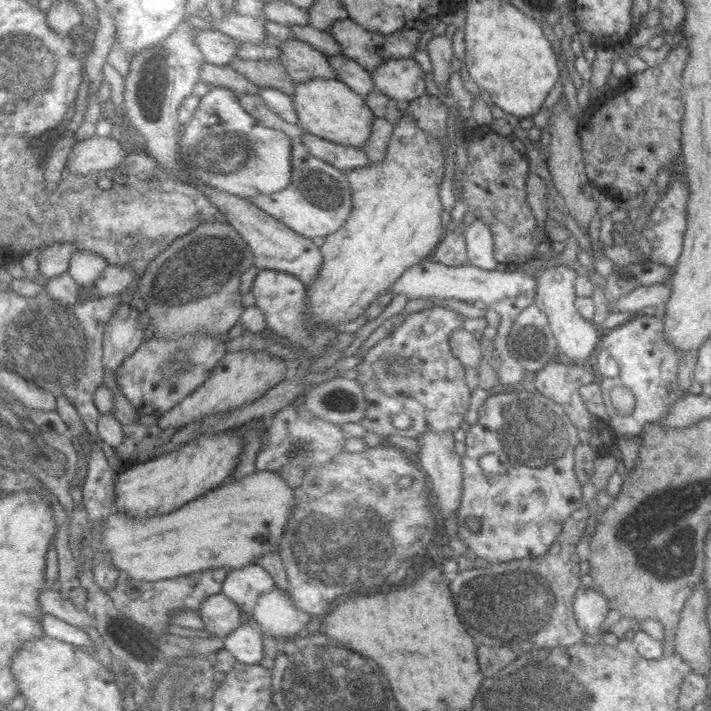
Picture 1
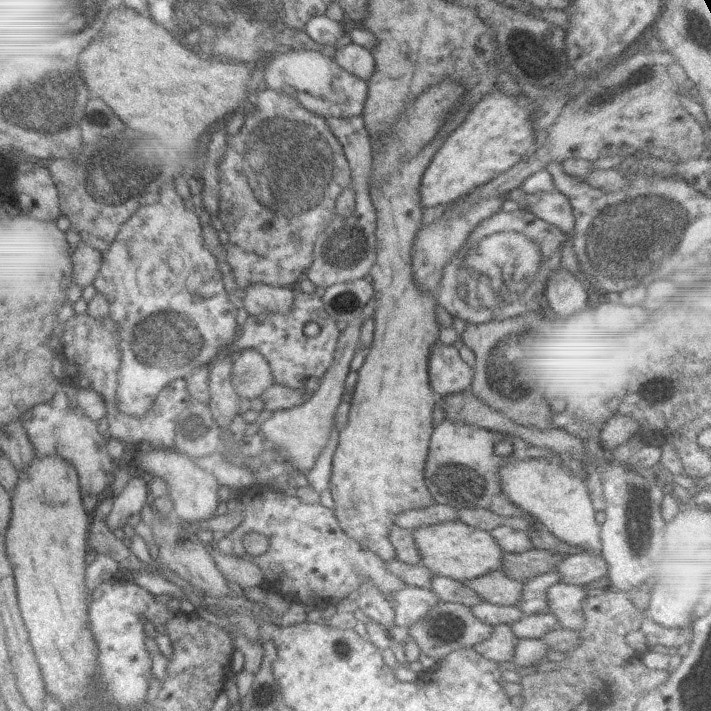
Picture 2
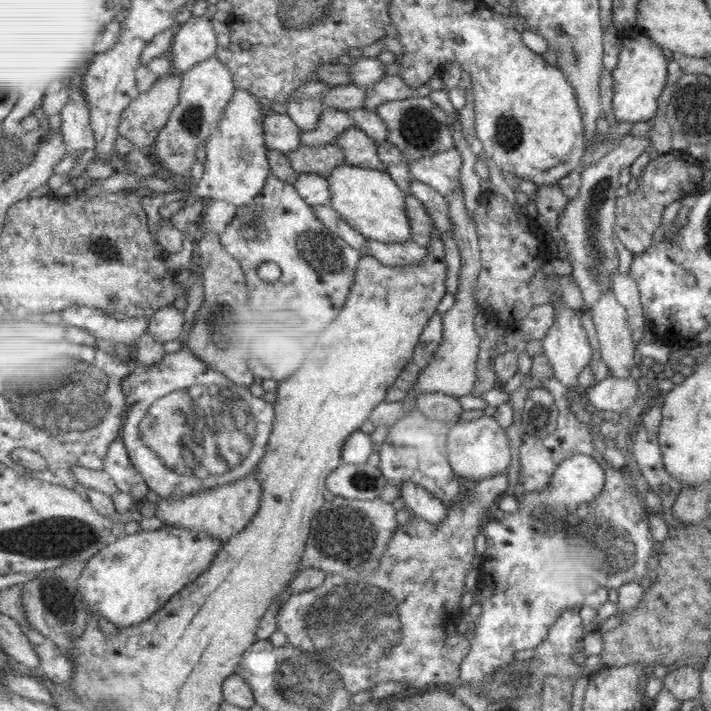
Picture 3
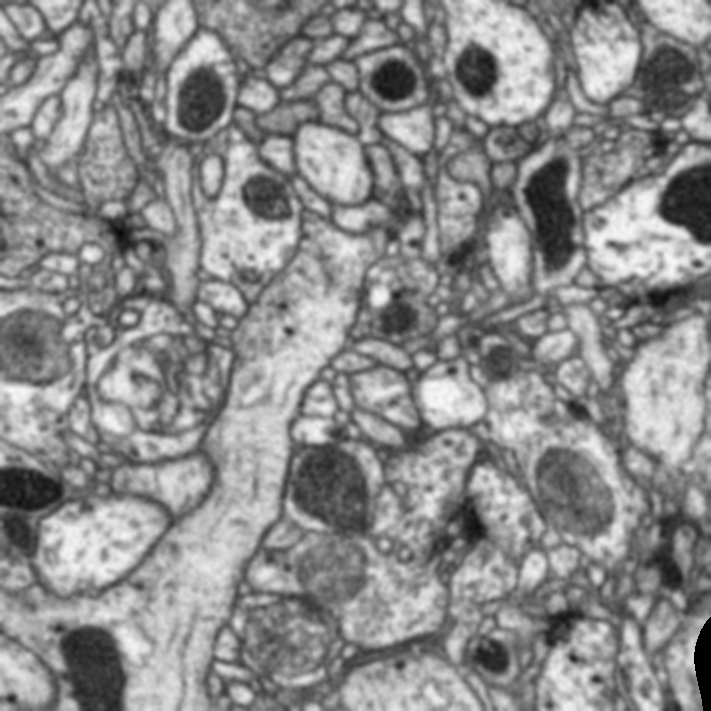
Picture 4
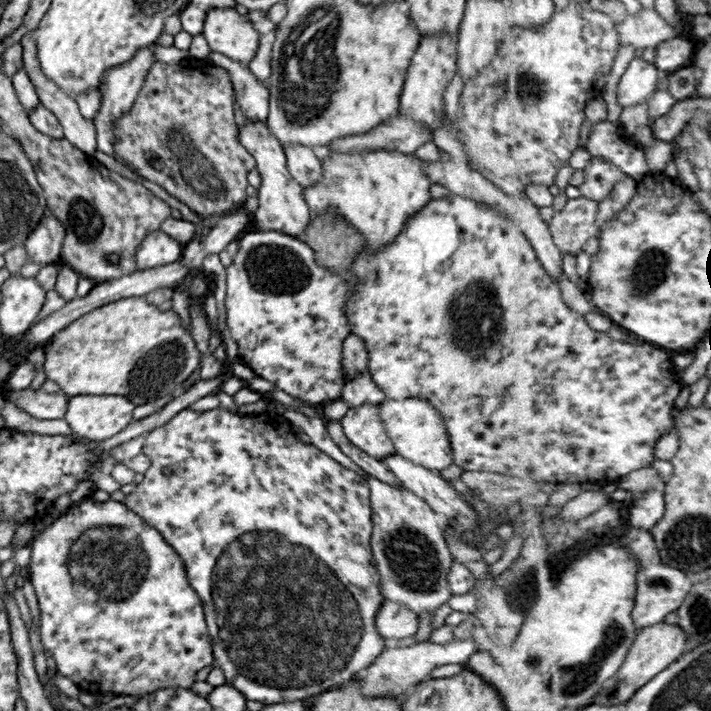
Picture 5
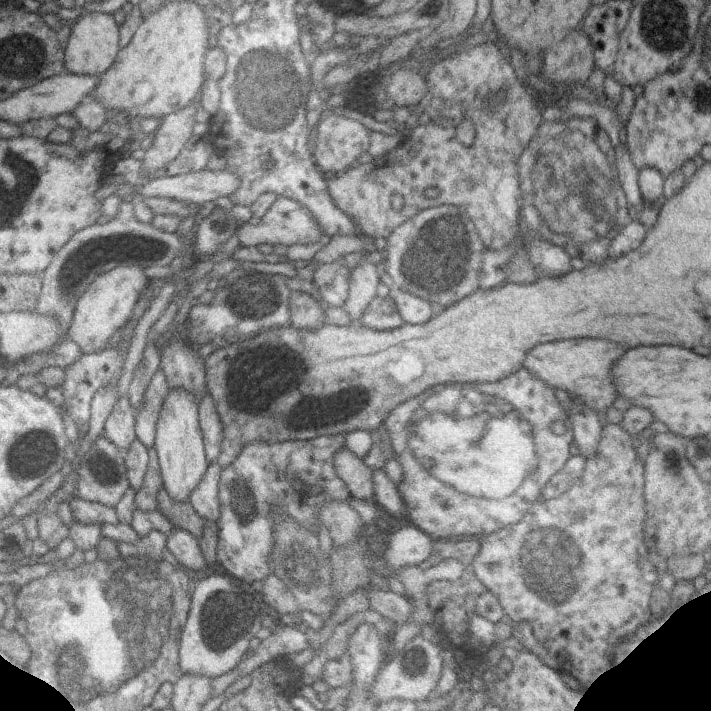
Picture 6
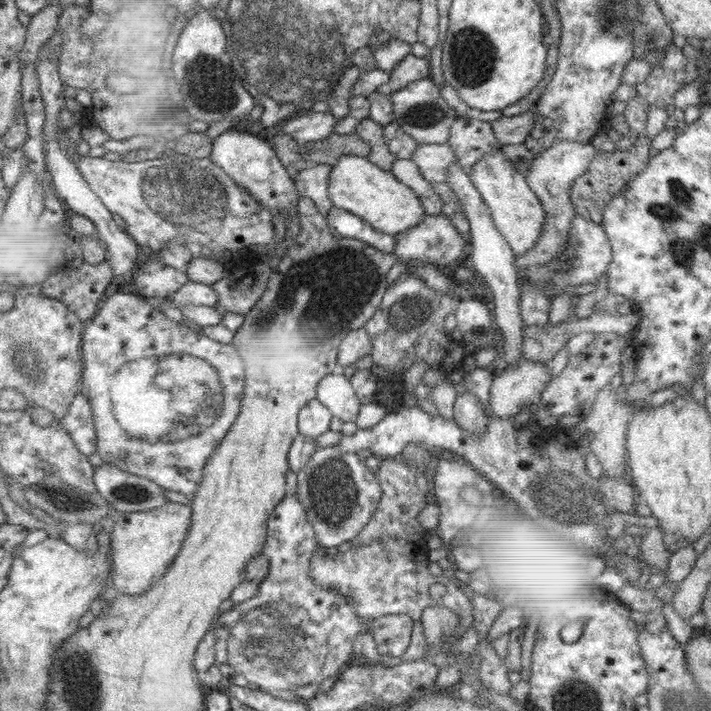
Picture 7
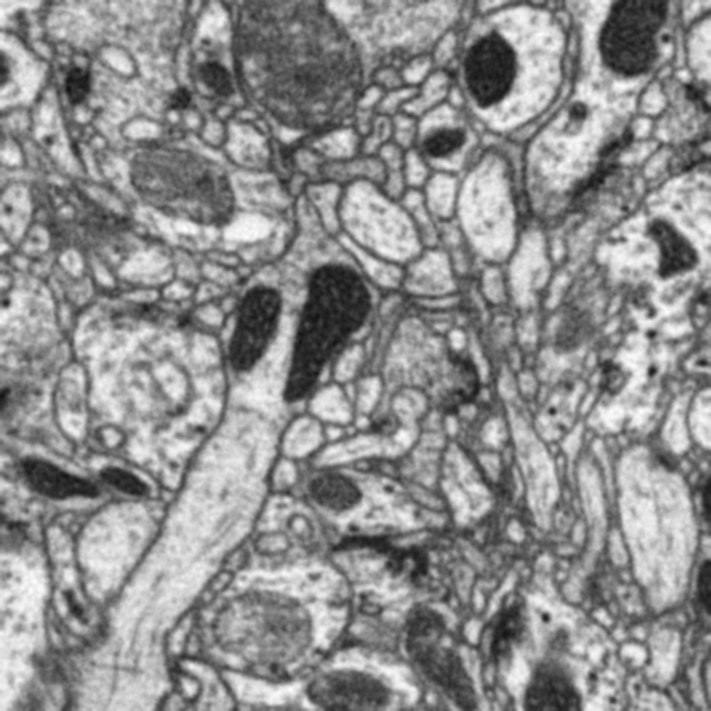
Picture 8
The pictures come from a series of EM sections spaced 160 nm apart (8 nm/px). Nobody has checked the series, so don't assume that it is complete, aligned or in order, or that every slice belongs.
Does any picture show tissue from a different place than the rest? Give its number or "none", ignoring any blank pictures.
5

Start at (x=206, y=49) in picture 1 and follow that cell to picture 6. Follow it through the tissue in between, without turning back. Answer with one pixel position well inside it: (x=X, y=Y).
(x=184, y=547)

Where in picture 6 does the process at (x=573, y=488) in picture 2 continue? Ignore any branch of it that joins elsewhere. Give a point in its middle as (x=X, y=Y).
(x=221, y=619)

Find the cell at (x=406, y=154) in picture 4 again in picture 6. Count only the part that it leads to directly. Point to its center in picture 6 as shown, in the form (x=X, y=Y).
(x=150, y=363)

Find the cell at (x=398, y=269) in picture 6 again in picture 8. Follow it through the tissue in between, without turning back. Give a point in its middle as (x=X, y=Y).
(x=366, y=505)

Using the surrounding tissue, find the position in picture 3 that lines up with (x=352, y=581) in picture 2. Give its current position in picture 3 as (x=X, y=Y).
(x=474, y=206)

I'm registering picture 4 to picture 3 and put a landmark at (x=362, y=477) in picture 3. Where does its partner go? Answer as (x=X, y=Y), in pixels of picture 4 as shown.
(x=335, y=426)

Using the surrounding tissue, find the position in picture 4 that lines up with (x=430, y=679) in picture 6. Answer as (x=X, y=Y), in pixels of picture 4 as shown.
(x=38, y=186)

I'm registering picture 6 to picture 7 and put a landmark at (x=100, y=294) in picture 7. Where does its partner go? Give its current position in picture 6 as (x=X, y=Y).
(x=446, y=553)

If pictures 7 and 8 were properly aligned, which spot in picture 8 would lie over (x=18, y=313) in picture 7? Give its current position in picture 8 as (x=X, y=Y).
(x=15, y=295)

